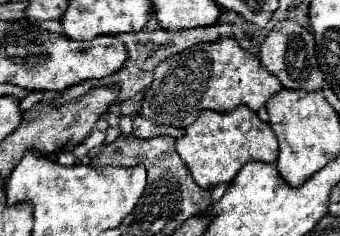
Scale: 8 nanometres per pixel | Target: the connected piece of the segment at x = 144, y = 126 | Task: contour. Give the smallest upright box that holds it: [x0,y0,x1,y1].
[132,114,184,140]

